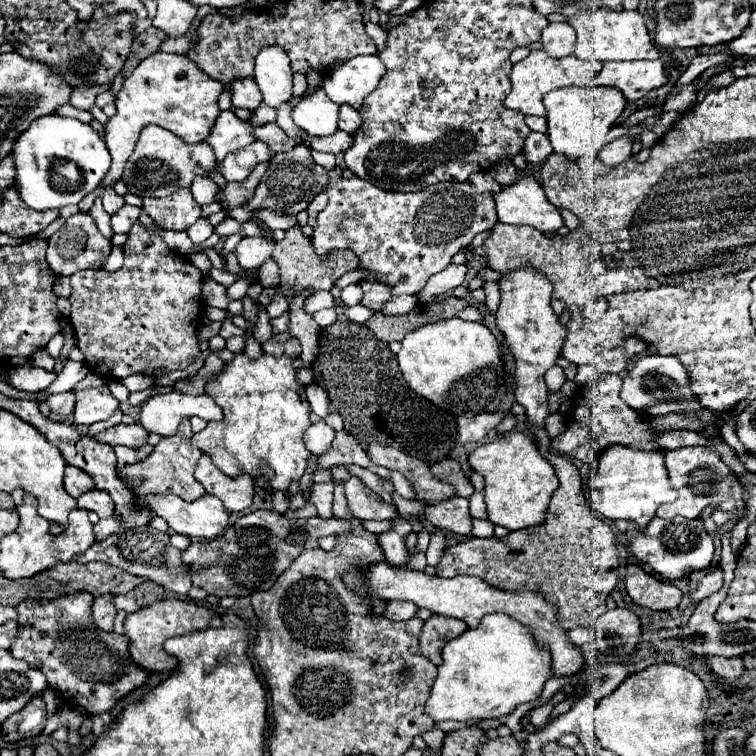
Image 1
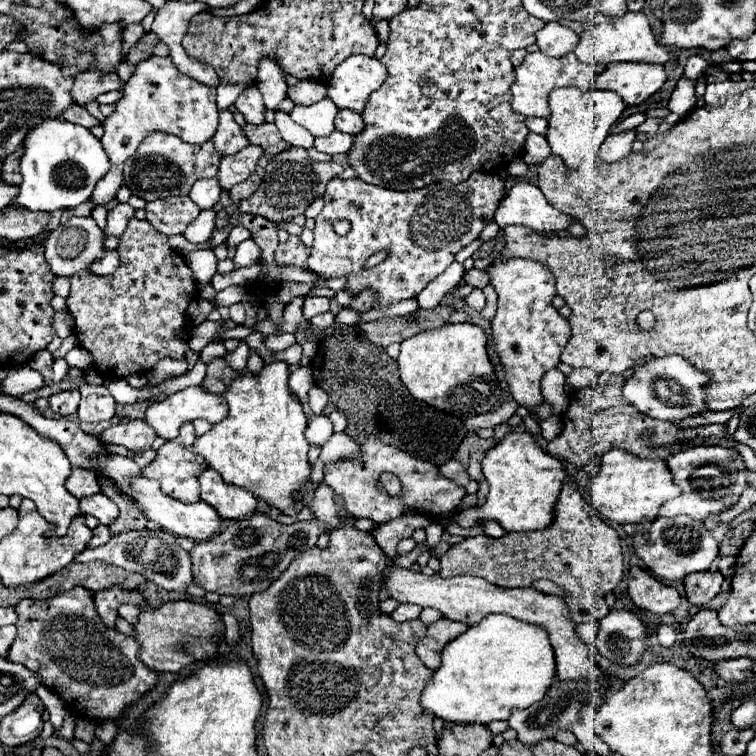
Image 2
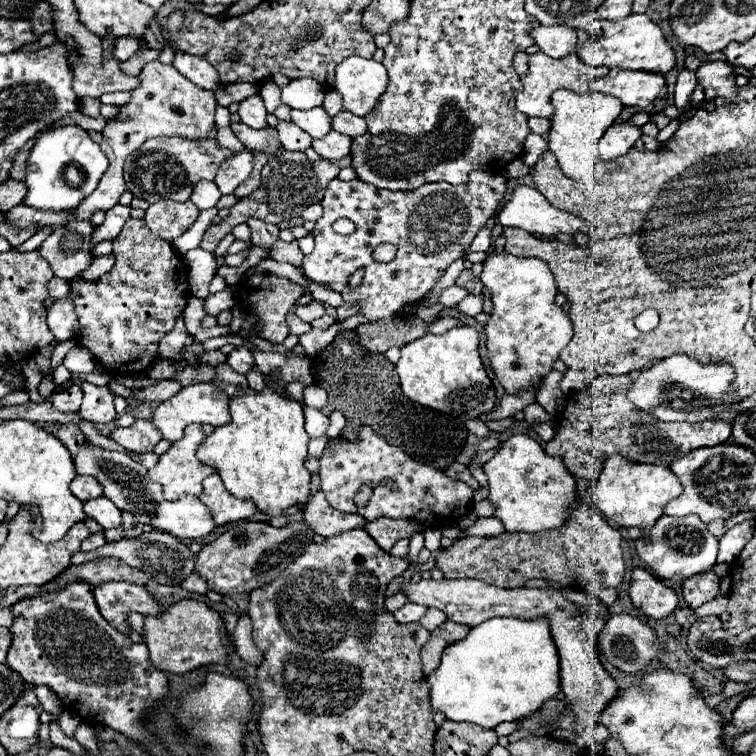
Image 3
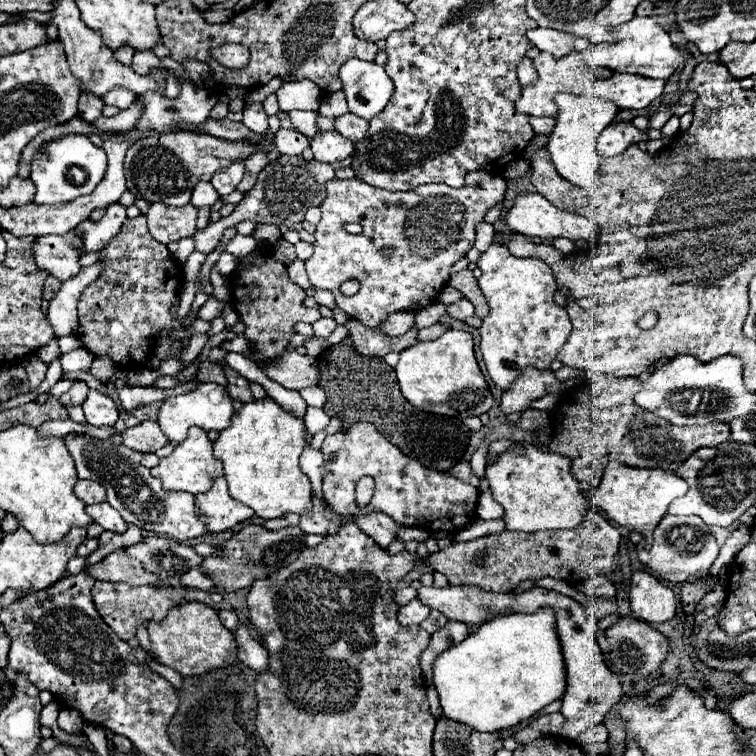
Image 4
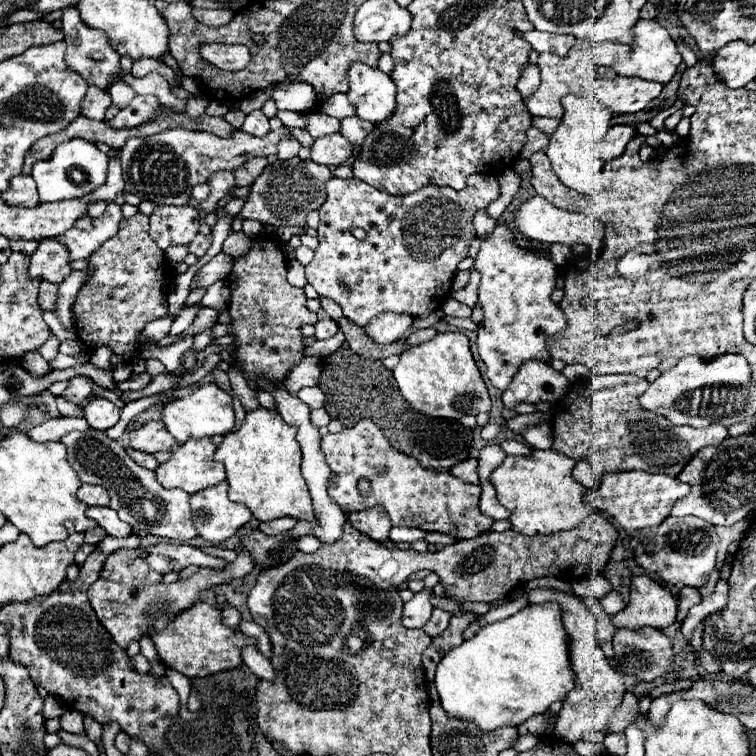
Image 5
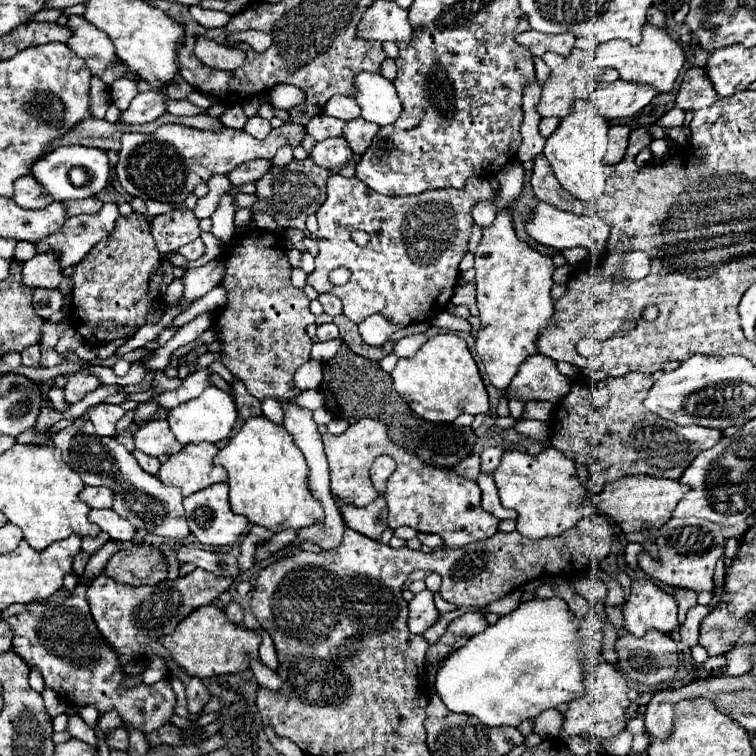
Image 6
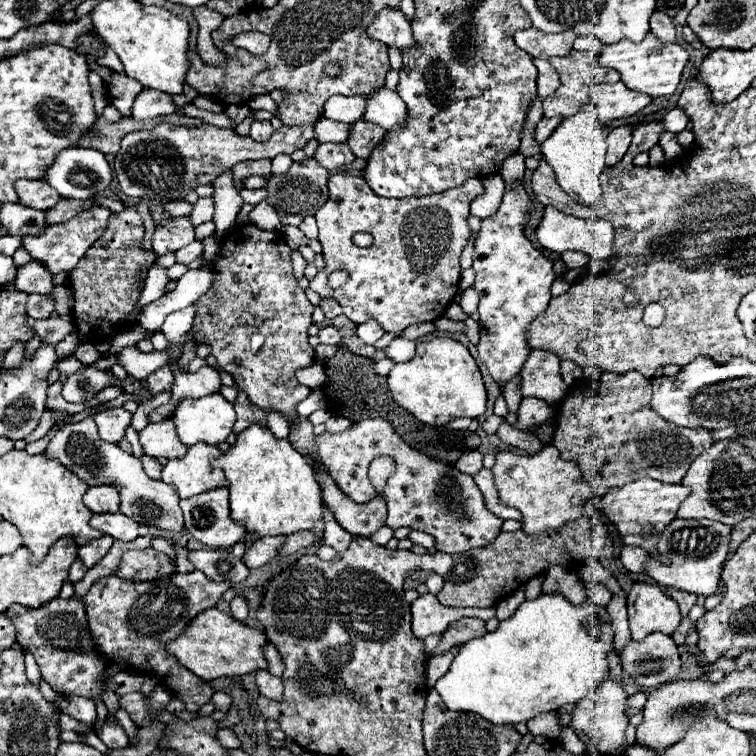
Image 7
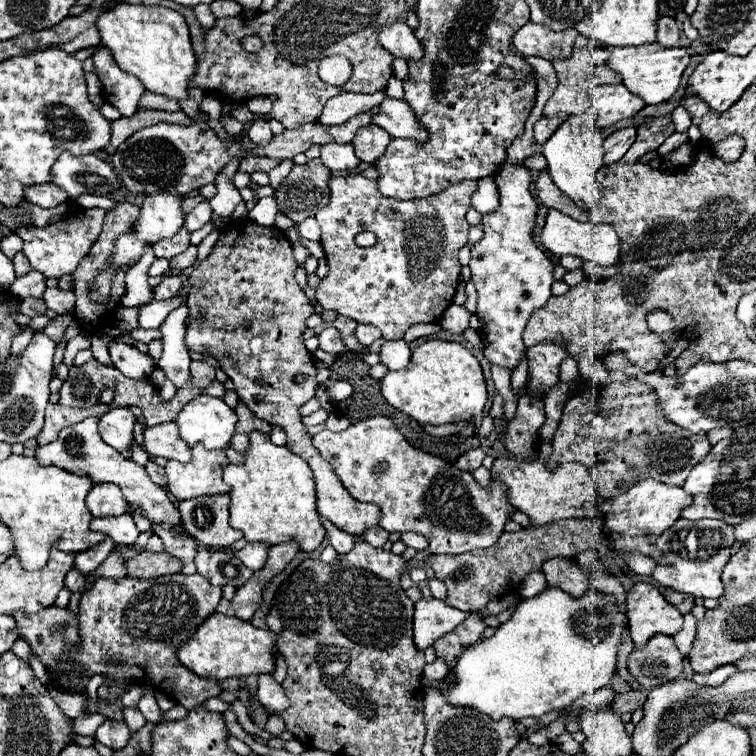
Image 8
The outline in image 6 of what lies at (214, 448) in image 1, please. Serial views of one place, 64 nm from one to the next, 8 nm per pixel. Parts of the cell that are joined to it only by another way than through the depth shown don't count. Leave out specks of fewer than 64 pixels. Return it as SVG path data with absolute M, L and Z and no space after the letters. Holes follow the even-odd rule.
M264 414L250 416L242 430L228 440L228 444L216 454L216 464L224 466L228 472L228 484L230 484L230 506L236 514L244 514L250 522L266 526L270 530L276 528L304 528L312 526L318 520L324 520L324 510L318 500L312 498L308 484L306 484L306 460L300 452L300 448L294 444L292 434L284 430L284 424L276 424L268 420Z

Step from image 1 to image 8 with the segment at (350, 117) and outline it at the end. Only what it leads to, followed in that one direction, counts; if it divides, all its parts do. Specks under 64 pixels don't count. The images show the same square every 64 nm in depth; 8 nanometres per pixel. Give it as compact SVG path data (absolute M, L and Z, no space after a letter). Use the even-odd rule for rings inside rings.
M368 124L368 126L362 126L354 140L352 140L352 146L354 146L354 152L356 156L362 160L362 162L368 162L372 164L376 158L380 158L388 146L392 138L388 136L388 132L384 132L384 128L376 126L376 124Z

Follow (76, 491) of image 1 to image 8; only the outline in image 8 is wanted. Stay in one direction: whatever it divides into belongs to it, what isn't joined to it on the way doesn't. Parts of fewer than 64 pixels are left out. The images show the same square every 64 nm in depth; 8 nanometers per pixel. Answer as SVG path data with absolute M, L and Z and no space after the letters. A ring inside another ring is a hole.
M94 484L86 498L86 506L92 516L120 516L128 510L116 484Z

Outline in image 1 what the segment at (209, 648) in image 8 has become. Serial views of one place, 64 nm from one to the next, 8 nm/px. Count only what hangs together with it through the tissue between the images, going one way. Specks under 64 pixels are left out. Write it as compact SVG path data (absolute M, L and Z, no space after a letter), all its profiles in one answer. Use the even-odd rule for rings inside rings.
M170 598L170 600L154 602L146 608L140 608L136 612L128 614L124 620L124 630L126 630L126 636L130 638L130 648L128 648L130 656L142 670L146 670L146 672L170 672L176 668L176 660L170 658L162 650L164 640L168 640L172 636L190 634L190 632L196 632L202 628L218 628L220 624L222 624L222 620L212 608L200 606L196 602Z

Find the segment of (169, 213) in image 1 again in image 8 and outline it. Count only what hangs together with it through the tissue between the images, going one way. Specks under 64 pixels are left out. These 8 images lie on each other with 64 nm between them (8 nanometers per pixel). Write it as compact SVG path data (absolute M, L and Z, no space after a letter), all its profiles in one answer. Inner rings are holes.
M180 228L180 232L176 232L176 236L168 238L168 240L158 240L154 244L154 256L156 258L174 258L176 254L184 252L190 246L190 232L186 228Z

